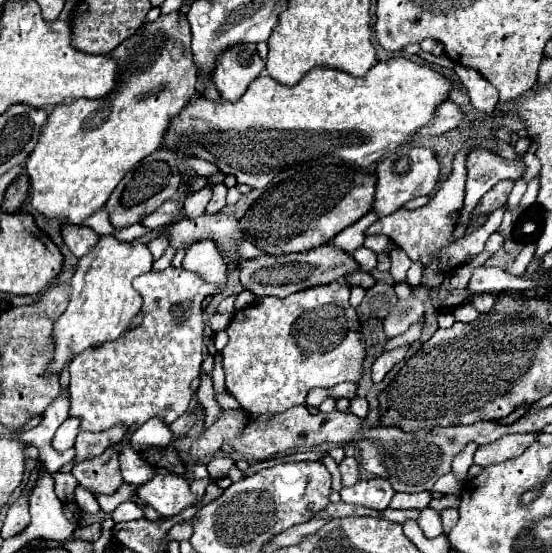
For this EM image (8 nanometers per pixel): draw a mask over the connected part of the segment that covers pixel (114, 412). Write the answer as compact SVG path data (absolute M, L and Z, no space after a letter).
M184 268L148 272L132 282L142 296L142 324L120 342L108 342L92 354L82 354L70 370L70 410L68 416L80 418L80 430L104 432L112 426L142 426L150 418L160 418L168 426L190 408L192 380L200 376L204 320L202 302L220 290L218 284L204 282L198 274Z

